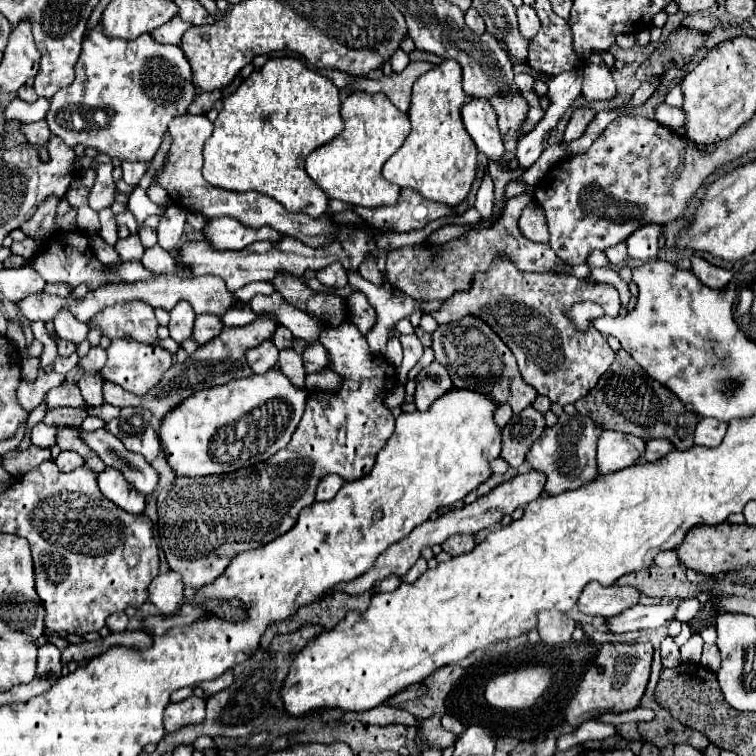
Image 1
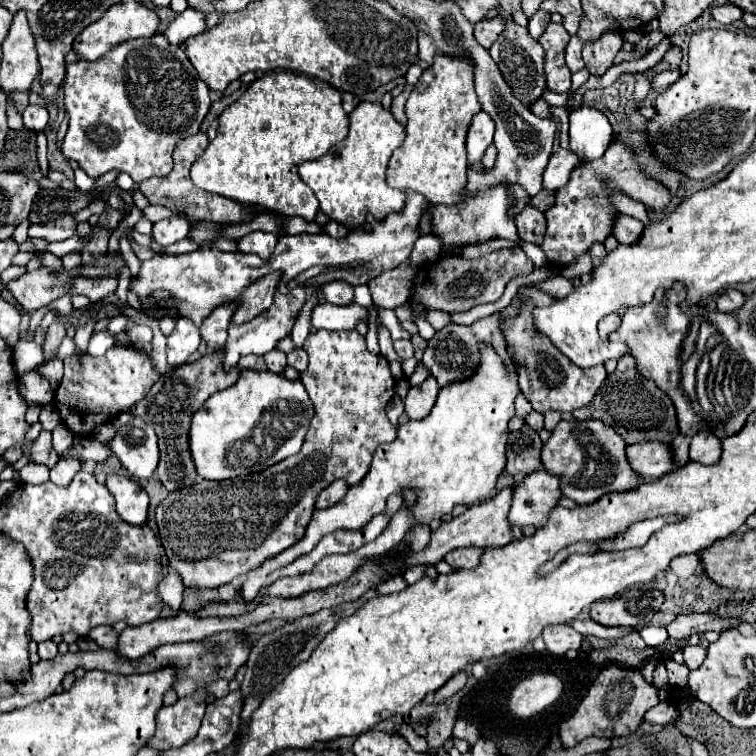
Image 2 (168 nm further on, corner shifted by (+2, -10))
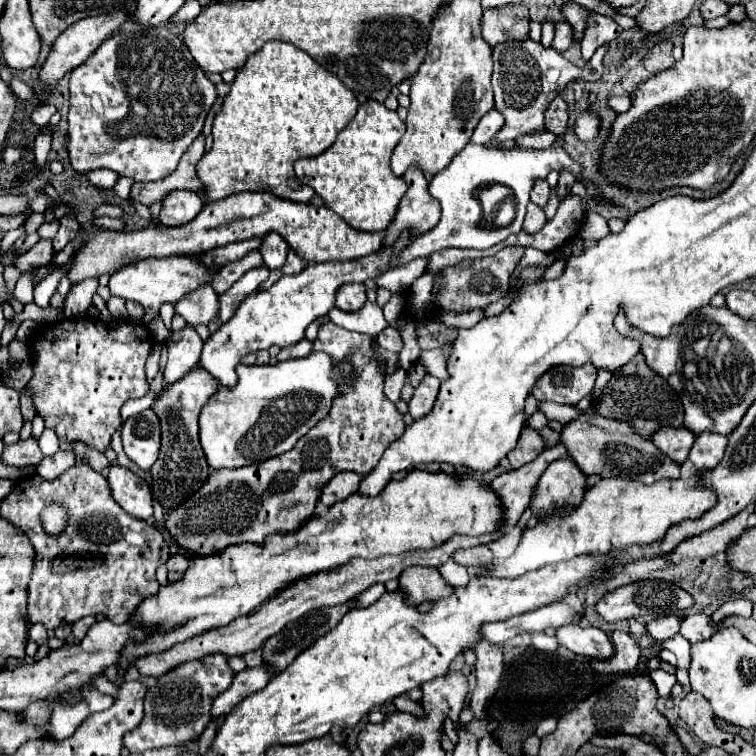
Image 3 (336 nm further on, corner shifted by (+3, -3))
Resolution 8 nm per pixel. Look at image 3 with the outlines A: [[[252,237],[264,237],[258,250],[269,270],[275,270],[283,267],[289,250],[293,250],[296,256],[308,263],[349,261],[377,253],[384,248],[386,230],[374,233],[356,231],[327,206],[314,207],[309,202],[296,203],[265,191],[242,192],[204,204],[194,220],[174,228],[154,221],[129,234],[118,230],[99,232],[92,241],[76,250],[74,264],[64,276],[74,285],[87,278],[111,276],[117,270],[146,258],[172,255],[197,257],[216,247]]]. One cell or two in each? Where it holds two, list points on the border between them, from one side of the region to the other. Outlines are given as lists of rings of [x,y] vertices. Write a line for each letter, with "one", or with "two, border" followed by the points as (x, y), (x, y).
A: two, border (263, 236), (272, 231), (276, 232), (290, 249)

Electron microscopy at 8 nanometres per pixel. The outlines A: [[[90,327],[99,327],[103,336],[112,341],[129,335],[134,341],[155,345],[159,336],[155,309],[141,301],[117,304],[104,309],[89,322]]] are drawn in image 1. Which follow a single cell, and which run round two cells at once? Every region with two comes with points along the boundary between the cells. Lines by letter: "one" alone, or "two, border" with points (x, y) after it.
A: one

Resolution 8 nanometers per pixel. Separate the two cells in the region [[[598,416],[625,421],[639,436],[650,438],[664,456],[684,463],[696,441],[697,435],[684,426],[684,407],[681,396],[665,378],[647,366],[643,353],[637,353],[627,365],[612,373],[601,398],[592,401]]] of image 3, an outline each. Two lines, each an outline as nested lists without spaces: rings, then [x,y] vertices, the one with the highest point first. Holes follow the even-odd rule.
[[[637,353],[627,365],[612,373],[601,398],[592,401],[598,416],[625,421],[632,425],[639,436],[650,438],[659,429],[684,427],[684,407],[681,396],[665,378],[647,366],[643,353]]]
[[[685,426],[662,428],[650,437],[655,446],[660,449],[660,452],[664,453],[664,456],[670,457],[672,461],[680,464],[688,459],[696,438],[697,435]]]

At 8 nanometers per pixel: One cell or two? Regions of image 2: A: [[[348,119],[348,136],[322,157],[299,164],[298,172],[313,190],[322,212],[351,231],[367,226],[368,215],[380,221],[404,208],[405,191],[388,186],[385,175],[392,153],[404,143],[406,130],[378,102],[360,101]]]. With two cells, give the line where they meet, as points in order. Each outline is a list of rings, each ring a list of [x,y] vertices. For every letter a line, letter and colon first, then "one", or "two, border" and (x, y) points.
A: one

